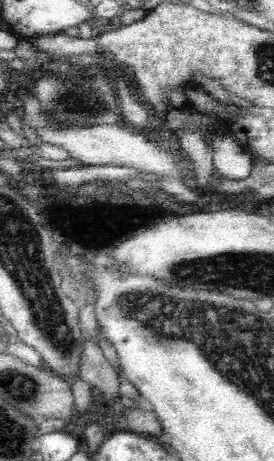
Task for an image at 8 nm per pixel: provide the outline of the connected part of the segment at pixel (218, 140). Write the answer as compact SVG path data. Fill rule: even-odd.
M227 134L216 136L212 147L215 175L232 181L244 181L250 177L252 159Z

